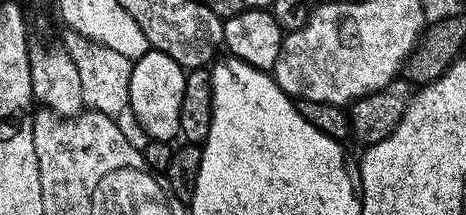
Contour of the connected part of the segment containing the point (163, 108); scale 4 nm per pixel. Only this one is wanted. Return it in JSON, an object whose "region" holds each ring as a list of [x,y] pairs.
{"region":[[[153,49],[133,62],[132,77],[129,79],[129,110],[150,139],[173,142],[181,132],[181,115],[186,84],[186,71],[180,64]]]}

